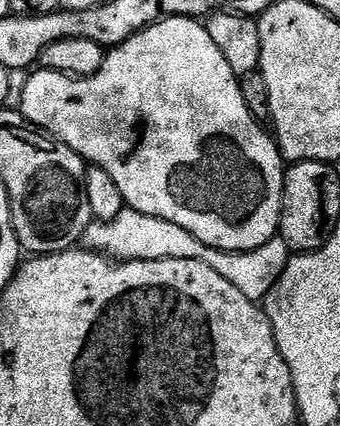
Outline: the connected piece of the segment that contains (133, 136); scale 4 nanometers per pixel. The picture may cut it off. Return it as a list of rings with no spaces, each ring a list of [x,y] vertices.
[[[167,16],[153,22],[139,34],[131,36],[127,42],[113,47],[107,53],[104,64],[100,64],[97,72],[86,78],[76,78],[72,74],[61,74],[55,70],[41,68],[35,69],[30,76],[31,78],[20,86],[20,94],[22,90],[20,113],[32,125],[40,127],[47,134],[60,138],[64,144],[68,144],[72,152],[79,154],[91,167],[108,172],[116,188],[120,188],[120,196],[124,196],[127,207],[143,213],[144,216],[156,217],[179,225],[185,232],[190,232],[196,240],[202,241],[213,249],[224,251],[255,250],[261,245],[268,244],[278,234],[286,179],[282,151],[278,149],[277,141],[268,133],[267,127],[265,130],[262,127],[265,125],[259,124],[250,115],[248,104],[244,104],[239,75],[234,74],[232,68],[228,68],[228,60],[224,60],[224,52],[216,48],[216,43],[213,42],[212,36],[208,36],[206,27],[201,21]]]

